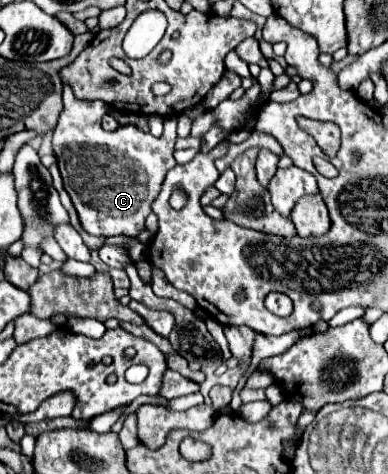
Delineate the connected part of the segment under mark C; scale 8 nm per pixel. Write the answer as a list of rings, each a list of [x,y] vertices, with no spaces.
[[[64,82],[64,112],[60,114],[58,126],[54,128],[52,136],[52,148],[58,160],[58,170],[64,182],[64,190],[70,194],[72,204],[78,212],[82,228],[92,236],[136,236],[144,230],[146,216],[152,212],[152,200],[160,194],[160,186],[164,182],[164,176],[170,168],[176,166],[174,160],[174,144],[177,140],[177,117],[170,116],[164,121],[162,138],[154,138],[152,134],[146,134],[138,130],[136,126],[120,126],[114,132],[106,132],[100,126],[100,118],[107,113],[109,106],[100,101],[78,100],[72,92],[72,88]]]

